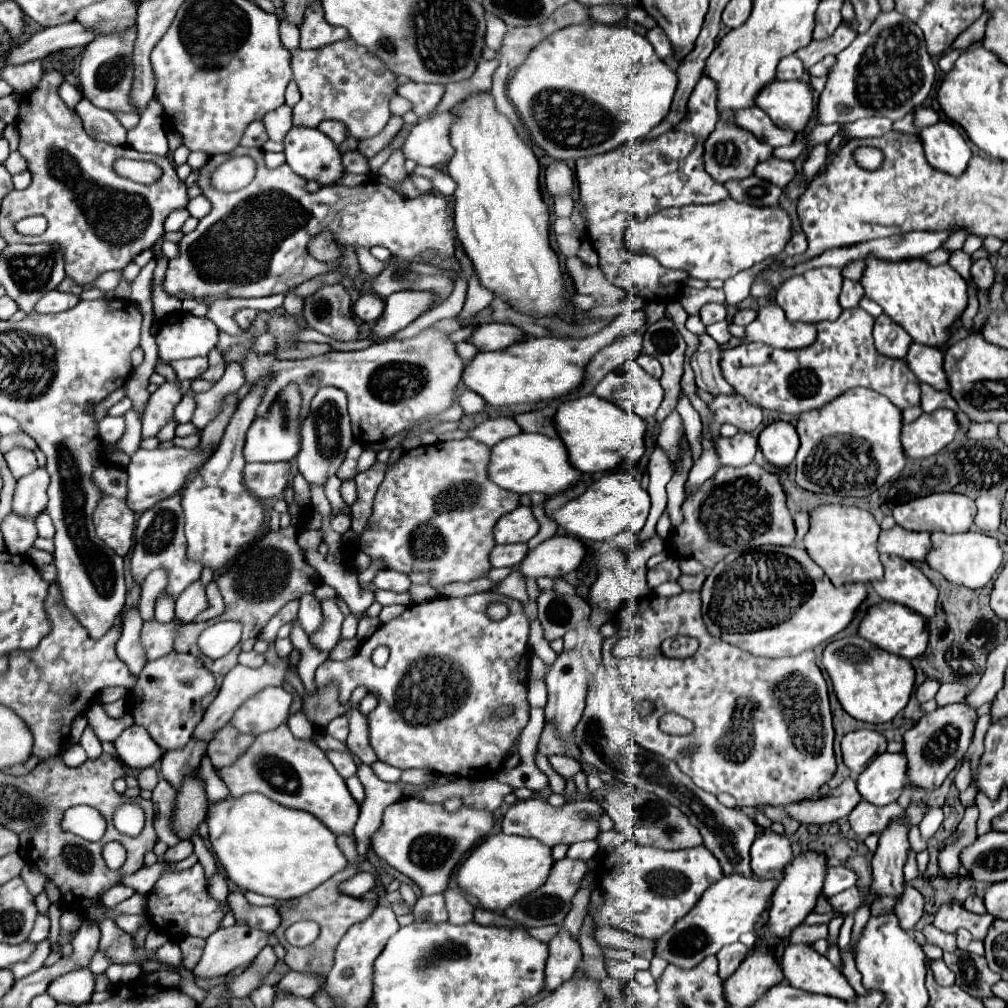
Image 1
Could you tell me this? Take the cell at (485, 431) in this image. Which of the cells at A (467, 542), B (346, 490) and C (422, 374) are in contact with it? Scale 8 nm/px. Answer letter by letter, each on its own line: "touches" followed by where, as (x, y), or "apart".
A: touches (479, 441)
B: apart
C: apart

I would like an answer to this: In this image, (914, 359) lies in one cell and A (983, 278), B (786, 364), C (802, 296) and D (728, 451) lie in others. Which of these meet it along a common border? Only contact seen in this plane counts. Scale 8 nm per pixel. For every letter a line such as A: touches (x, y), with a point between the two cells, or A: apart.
A: apart
B: touches (911, 371)
C: apart
D: apart

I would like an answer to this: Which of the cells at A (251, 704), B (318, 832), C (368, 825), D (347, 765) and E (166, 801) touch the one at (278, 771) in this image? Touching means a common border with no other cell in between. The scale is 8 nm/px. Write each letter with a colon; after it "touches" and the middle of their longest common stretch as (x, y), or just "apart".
A: touches (270, 730)
B: touches (288, 808)
C: touches (357, 820)
D: touches (334, 767)
E: apart

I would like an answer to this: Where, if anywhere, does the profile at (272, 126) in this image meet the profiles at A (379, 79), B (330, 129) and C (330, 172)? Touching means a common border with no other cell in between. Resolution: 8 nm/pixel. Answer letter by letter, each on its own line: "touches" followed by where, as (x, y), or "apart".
A: touches (291, 115)
B: apart
C: touches (286, 131)

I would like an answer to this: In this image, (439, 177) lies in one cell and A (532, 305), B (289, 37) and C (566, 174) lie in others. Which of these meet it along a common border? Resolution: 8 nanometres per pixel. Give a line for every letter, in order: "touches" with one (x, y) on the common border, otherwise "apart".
A: touches (452, 180)
B: apart
C: apart

